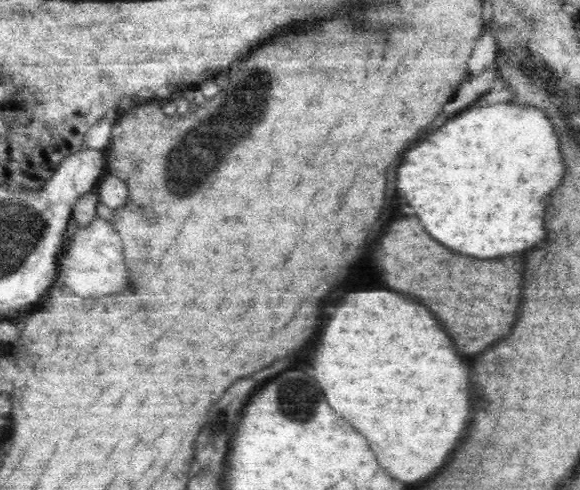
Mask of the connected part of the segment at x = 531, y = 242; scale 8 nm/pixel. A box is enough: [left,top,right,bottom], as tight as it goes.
[395,104,559,260]

